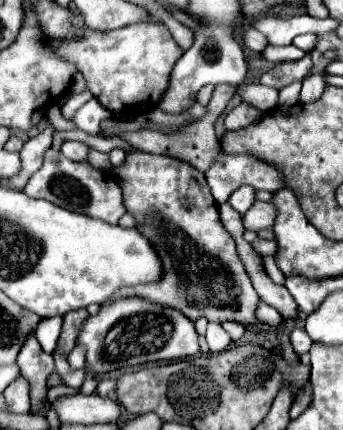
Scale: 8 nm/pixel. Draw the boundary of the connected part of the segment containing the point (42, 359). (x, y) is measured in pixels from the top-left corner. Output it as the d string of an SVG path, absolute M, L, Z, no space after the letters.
M32 334L28 336L24 348L20 350L18 366L20 366L20 374L30 384L30 400L32 400L30 412L36 414L46 404L46 392L48 392L46 382L54 374L54 358L40 348L38 340Z

